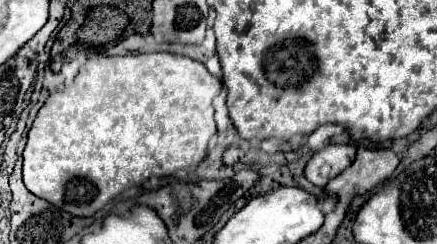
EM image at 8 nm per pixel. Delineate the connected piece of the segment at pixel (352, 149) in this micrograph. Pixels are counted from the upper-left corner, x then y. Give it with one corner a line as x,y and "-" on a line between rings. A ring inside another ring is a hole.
333,144
327,146
311,156
311,160
305,166
305,178
313,184
323,188
331,178
341,174
347,166
353,164
357,154
355,144

